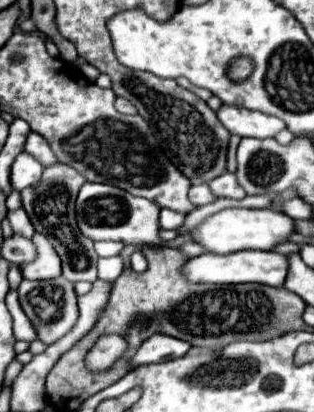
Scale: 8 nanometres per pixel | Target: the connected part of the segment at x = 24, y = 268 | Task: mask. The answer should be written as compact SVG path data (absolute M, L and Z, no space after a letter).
M36 233L32 237L32 241L38 249L38 257L34 261L28 261L26 265L20 265L22 277L24 279L54 279L54 277L62 275L60 257L56 255L50 241L40 233Z

